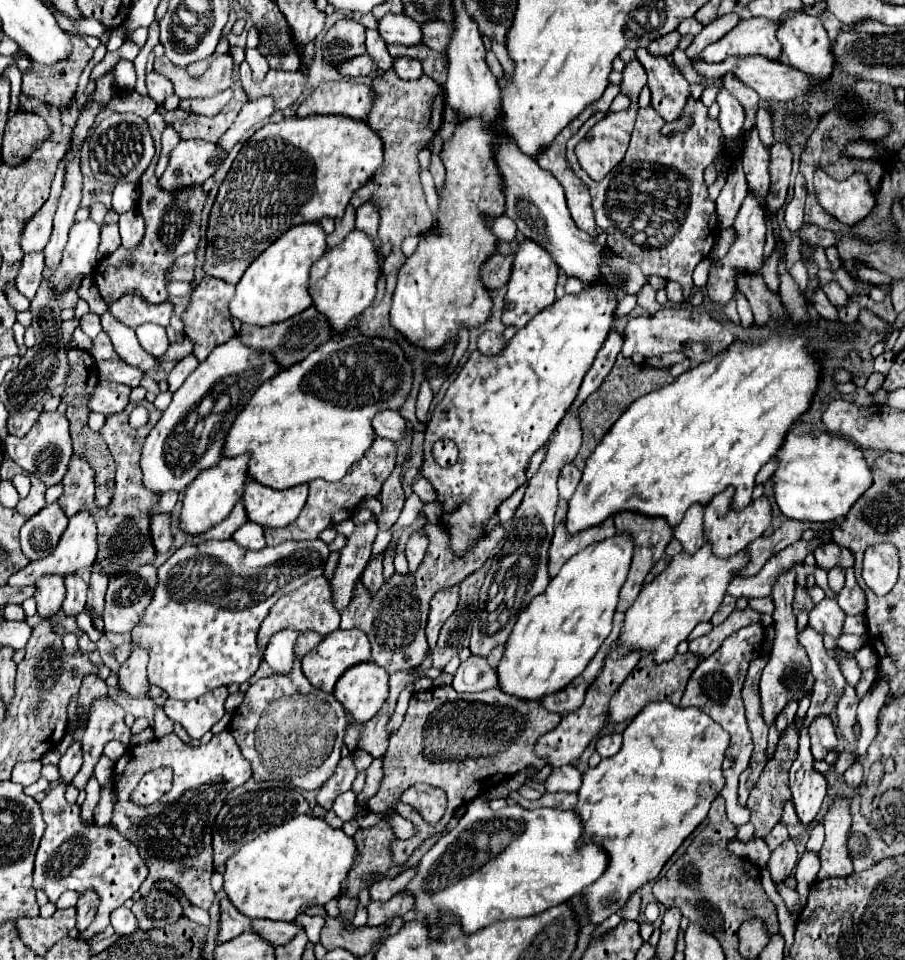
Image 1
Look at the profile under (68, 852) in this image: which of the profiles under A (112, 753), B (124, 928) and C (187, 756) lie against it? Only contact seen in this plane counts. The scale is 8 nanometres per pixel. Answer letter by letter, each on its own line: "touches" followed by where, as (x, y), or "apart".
A: apart
B: touches (112, 911)
C: touches (137, 850)

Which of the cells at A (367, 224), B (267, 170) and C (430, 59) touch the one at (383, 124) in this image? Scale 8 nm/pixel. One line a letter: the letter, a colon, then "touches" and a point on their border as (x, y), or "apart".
A: touches (377, 212)
B: touches (383, 157)
C: touches (433, 79)

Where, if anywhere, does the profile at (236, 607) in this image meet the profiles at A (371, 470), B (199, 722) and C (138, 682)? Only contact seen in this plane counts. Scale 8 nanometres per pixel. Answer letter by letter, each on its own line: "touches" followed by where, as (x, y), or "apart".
A: touches (292, 539)
B: touches (199, 695)
C: touches (147, 661)

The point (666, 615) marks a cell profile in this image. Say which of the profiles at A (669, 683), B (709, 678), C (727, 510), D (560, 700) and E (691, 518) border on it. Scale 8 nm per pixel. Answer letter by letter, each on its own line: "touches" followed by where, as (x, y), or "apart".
A: touches (665, 661)
B: apart
C: touches (721, 555)
D: touches (622, 626)
E: touches (694, 552)

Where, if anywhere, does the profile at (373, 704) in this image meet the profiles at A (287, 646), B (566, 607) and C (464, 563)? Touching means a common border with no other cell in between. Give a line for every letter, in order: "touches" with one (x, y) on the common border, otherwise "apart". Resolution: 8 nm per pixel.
A: apart
B: apart
C: touches (381, 666)

